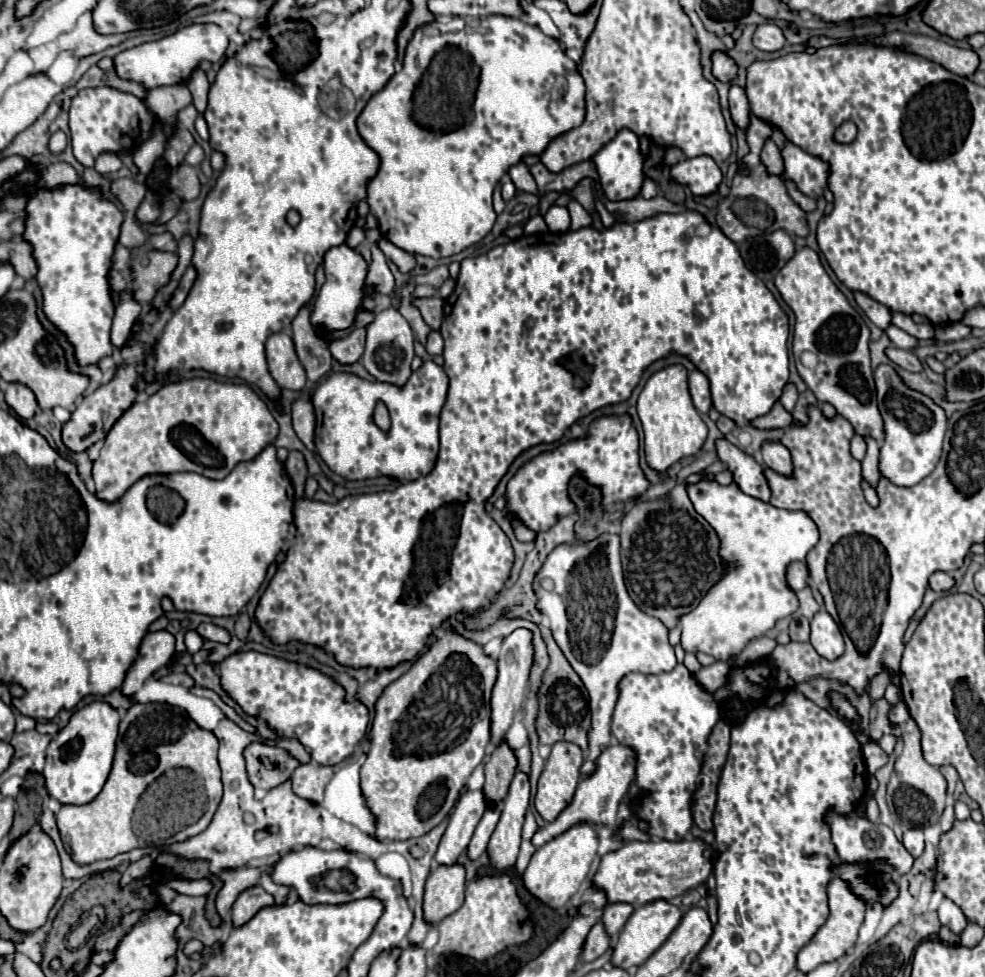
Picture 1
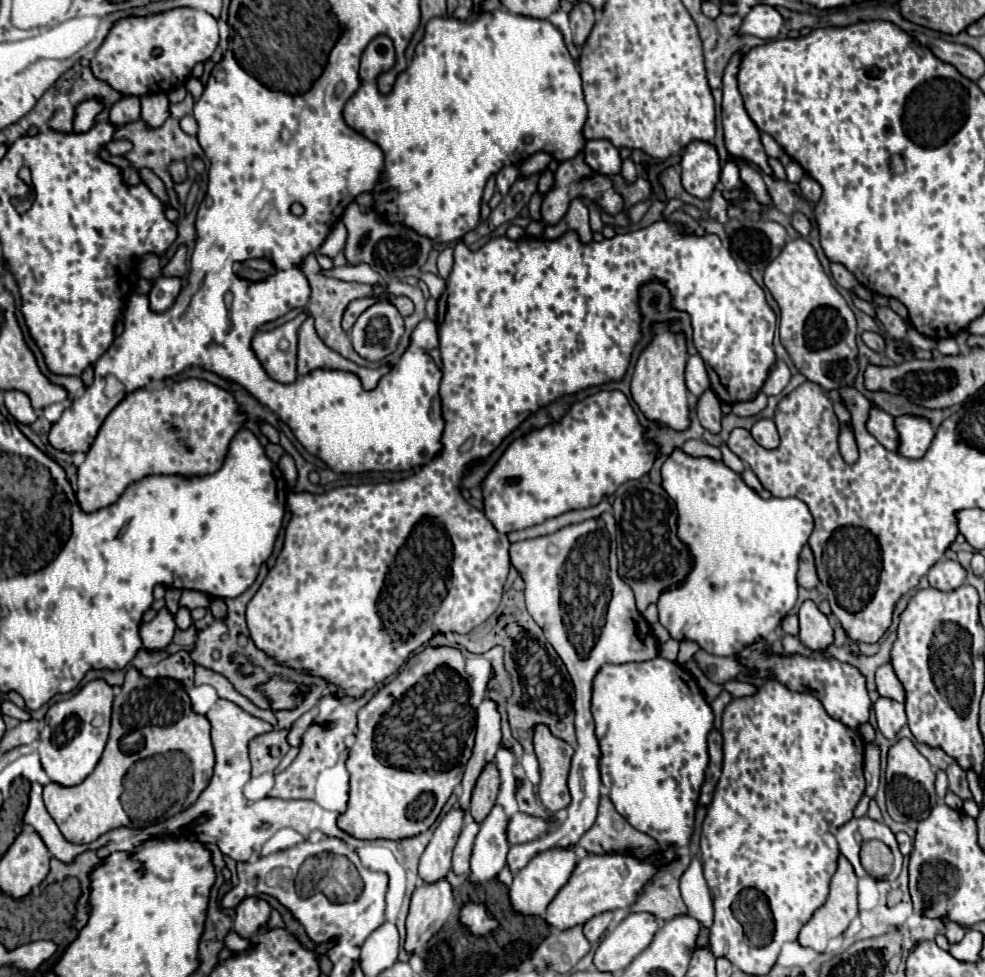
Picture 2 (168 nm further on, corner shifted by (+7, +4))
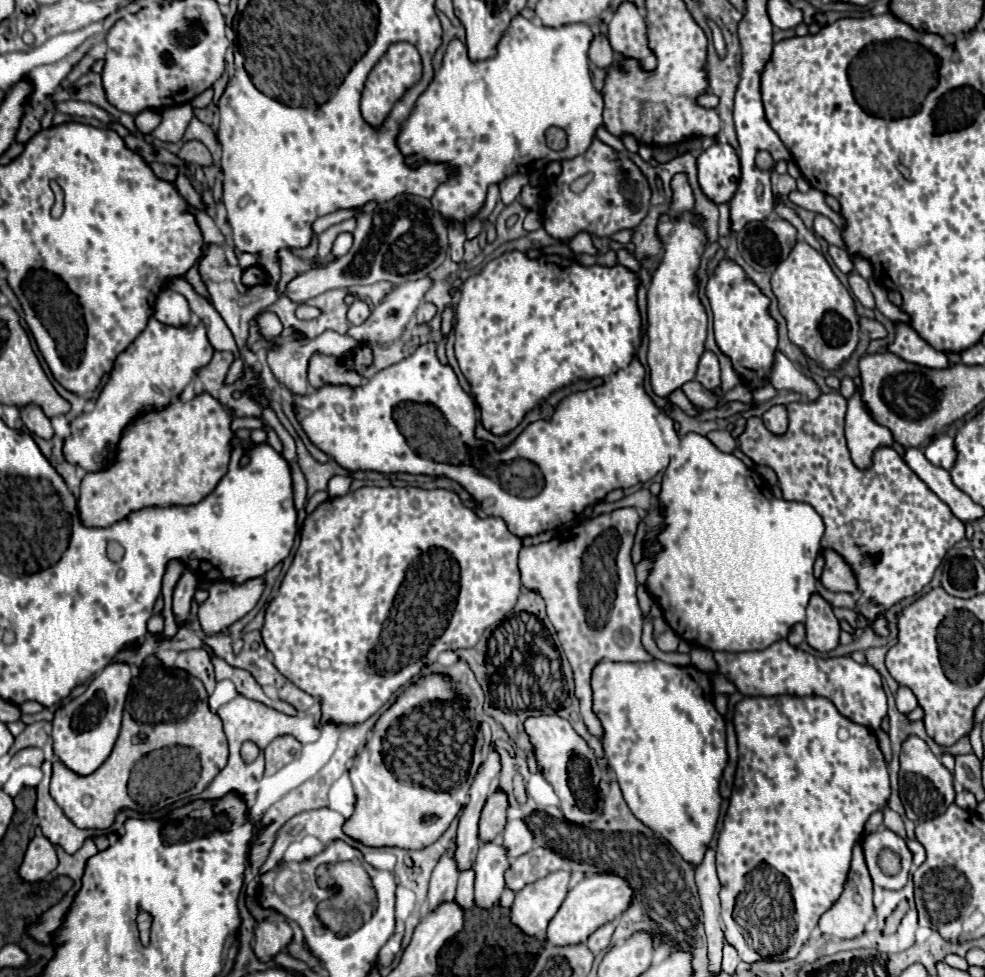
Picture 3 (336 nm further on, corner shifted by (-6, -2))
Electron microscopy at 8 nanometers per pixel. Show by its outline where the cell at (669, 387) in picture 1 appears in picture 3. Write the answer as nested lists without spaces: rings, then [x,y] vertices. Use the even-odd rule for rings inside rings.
[[[684,174],[672,178],[672,208],[678,212],[674,220],[668,216],[660,218],[658,236],[664,240],[662,264],[652,274],[652,284],[648,288],[648,368],[650,384],[656,396],[668,398],[674,390],[692,382],[696,376],[698,360],[704,354],[704,340],[708,318],[696,294],[696,268],[706,244],[706,232],[698,226],[700,218],[692,216],[694,196]]]

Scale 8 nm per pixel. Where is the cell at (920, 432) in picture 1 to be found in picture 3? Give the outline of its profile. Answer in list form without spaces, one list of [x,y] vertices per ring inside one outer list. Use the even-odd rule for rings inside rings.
[[[936,434],[930,438],[930,442],[924,446],[924,456],[944,468],[944,470],[950,470],[952,464],[954,464],[954,458],[956,458],[956,450],[954,450],[954,440],[946,434]]]

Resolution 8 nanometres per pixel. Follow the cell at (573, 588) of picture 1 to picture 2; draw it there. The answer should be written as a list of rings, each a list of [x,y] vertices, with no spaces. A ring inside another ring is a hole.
[[[603,512],[599,518],[591,518],[587,522],[571,524],[565,526],[563,530],[557,530],[555,534],[533,538],[533,540],[523,540],[511,544],[509,556],[511,564],[519,572],[519,576],[525,582],[525,602],[527,610],[533,616],[533,620],[543,628],[545,638],[551,642],[563,664],[567,666],[567,672],[571,676],[573,688],[575,688],[575,732],[577,732],[577,750],[573,754],[571,762],[571,772],[569,772],[569,792],[571,792],[571,804],[567,806],[567,816],[559,820],[559,824],[545,836],[517,844],[509,848],[507,854],[507,866],[511,874],[517,874],[527,862],[551,848],[575,848],[579,838],[593,826],[595,816],[597,816],[597,806],[599,806],[599,788],[601,788],[601,776],[599,776],[599,742],[595,738],[595,722],[591,716],[591,686],[593,686],[593,676],[599,672],[603,664],[623,664],[623,662],[645,662],[657,656],[657,640],[653,636],[653,648],[647,648],[641,640],[641,636],[651,638],[651,628],[647,626],[645,618],[639,614],[635,608],[635,598],[631,594],[631,588],[619,578],[617,572],[617,546],[615,546],[615,518],[609,512]]]

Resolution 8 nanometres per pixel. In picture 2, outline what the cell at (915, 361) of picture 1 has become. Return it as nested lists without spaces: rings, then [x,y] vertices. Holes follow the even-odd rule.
[[[863,332],[863,342],[871,348],[871,350],[875,350],[875,352],[883,352],[885,350],[885,340],[883,340],[883,336],[881,334],[877,334],[877,332]]]

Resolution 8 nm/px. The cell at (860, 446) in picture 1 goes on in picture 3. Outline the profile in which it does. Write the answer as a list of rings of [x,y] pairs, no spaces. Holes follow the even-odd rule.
[[[854,394],[848,400],[846,412],[846,440],[852,454],[852,462],[864,470],[872,464],[872,452],[880,444],[892,444],[892,434],[886,426],[878,424],[864,408],[862,398]]]

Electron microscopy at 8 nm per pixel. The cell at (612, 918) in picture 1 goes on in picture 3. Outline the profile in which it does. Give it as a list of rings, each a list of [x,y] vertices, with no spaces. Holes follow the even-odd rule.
[[[608,922],[608,924],[604,924],[604,926],[600,926],[590,938],[588,938],[588,948],[594,952],[594,954],[598,954],[600,950],[604,950],[604,948],[608,948],[608,944],[610,944],[610,938],[612,938],[612,934],[614,934],[614,924],[612,922]]]

